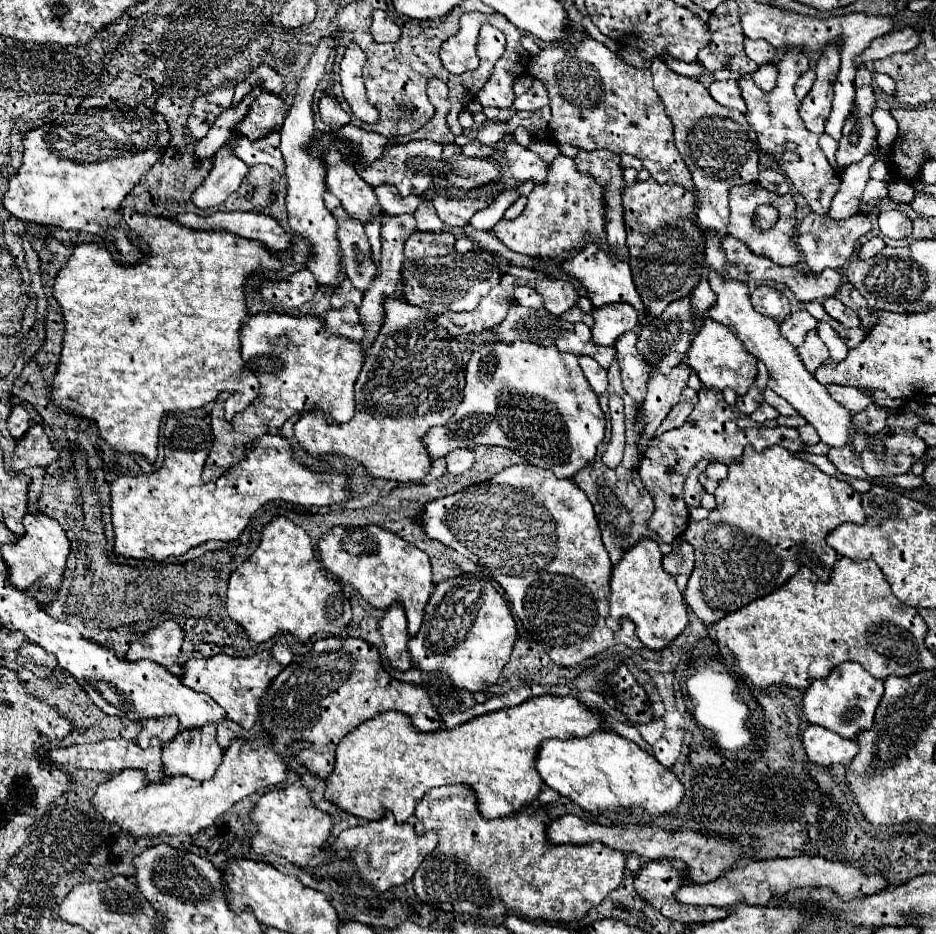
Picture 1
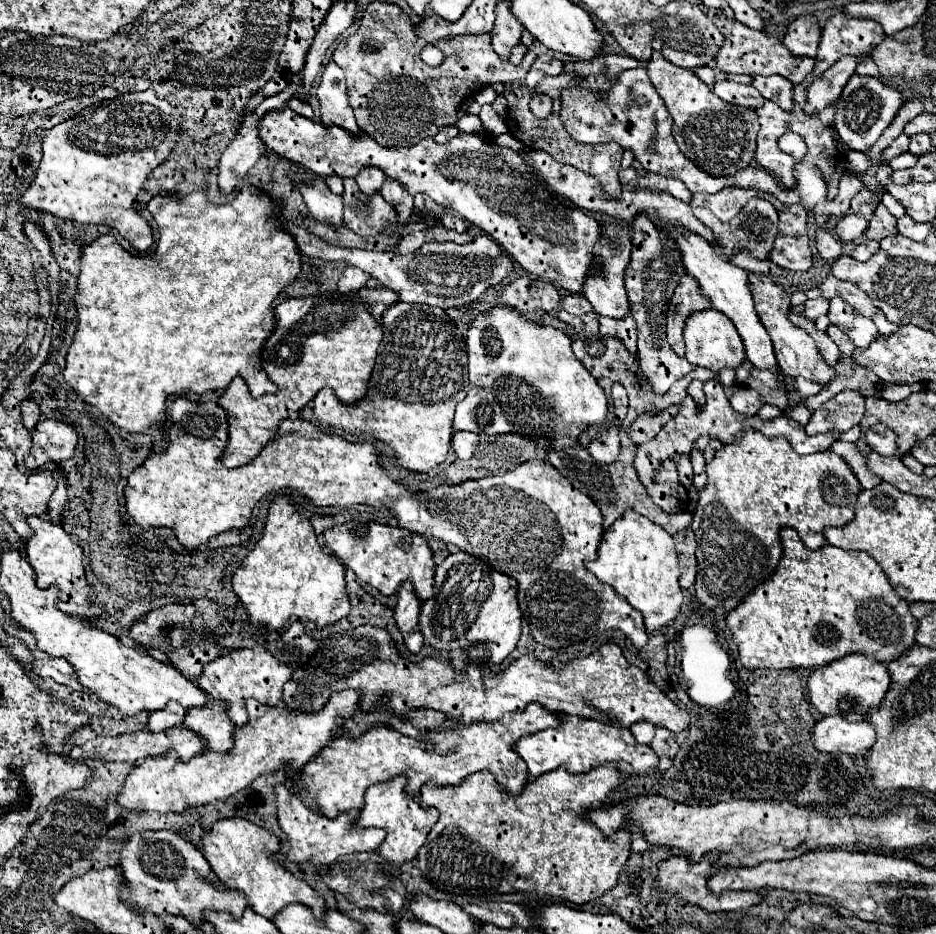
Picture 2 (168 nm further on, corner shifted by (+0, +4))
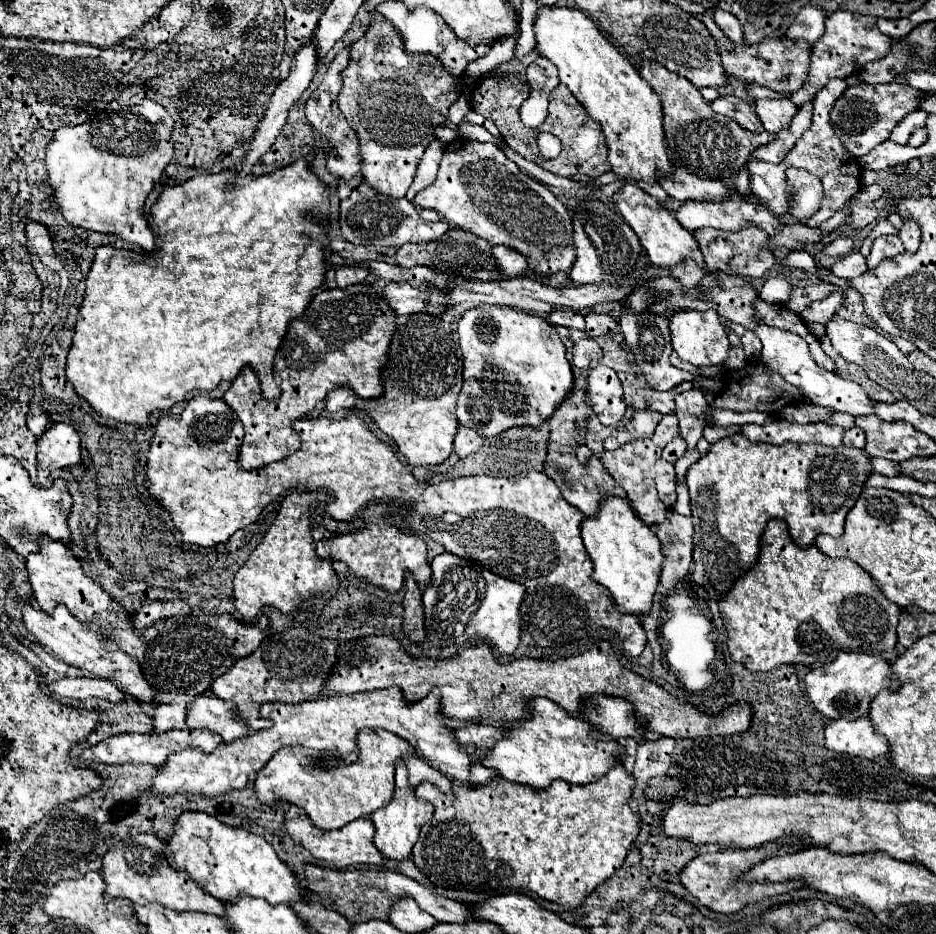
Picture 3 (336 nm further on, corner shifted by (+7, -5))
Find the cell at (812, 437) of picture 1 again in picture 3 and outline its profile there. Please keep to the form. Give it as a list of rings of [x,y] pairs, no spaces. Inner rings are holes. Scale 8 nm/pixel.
[[[833,412],[833,414],[825,420],[825,424],[835,424],[835,426],[841,426],[843,430],[849,430],[849,428],[855,426],[855,418],[849,416],[849,414],[843,414],[843,412]]]

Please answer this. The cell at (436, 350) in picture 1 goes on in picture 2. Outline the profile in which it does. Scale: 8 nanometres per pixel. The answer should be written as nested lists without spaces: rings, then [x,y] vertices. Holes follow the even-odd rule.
[[[396,303],[382,315],[384,339],[378,349],[376,367],[370,379],[368,395],[354,403],[354,407],[342,403],[330,387],[324,387],[314,397],[314,413],[320,421],[340,427],[346,433],[368,433],[398,453],[398,463],[406,469],[426,473],[440,465],[450,449],[452,421],[456,405],[468,393],[468,357],[466,357],[466,329],[472,321],[458,321],[458,309],[440,309],[430,305]]]

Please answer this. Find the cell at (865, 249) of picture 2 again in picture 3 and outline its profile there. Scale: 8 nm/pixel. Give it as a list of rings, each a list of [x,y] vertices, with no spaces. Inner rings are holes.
[[[853,252],[841,258],[837,264],[833,264],[831,270],[839,278],[855,278],[867,270],[867,260],[859,252]]]

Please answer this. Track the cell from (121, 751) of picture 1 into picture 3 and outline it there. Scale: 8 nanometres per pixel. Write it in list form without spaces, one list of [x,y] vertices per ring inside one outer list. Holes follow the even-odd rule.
[[[169,730],[163,734],[117,734],[107,738],[105,742],[91,748],[91,762],[105,764],[153,764],[159,766],[173,752],[181,752],[185,748],[201,748],[203,752],[213,752],[221,744],[221,738],[211,734],[209,730]]]

